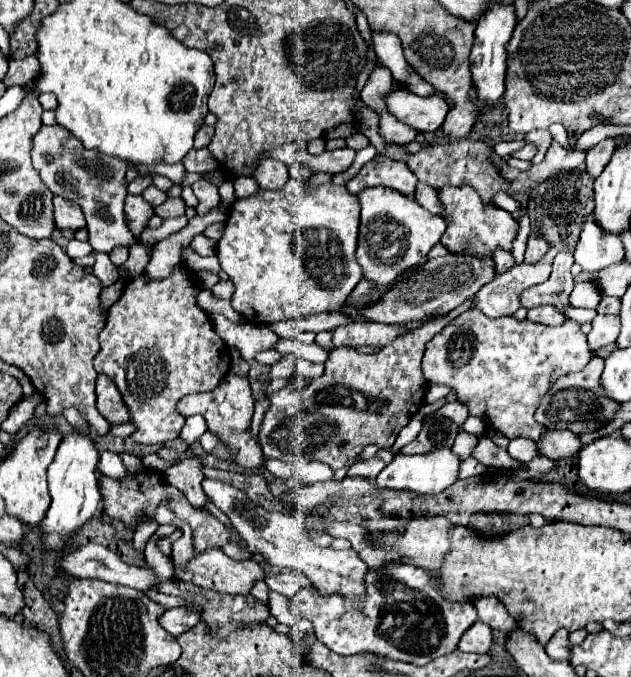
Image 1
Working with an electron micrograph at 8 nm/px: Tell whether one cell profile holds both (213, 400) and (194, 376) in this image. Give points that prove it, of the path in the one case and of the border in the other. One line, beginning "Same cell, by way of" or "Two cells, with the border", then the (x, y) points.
Two cells, with the border (186, 418), (177, 408), (182, 397), (194, 393), (213, 391), (218, 387), (220, 381), (223, 381), (224, 377), (229, 375)

